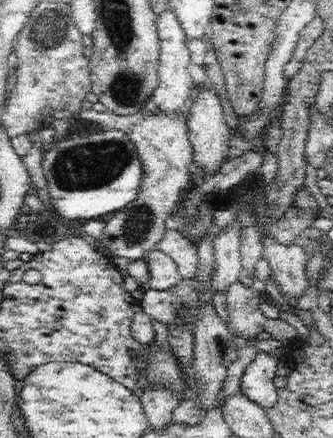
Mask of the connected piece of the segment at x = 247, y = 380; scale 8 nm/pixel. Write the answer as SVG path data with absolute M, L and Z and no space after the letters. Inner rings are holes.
M261 351L245 368L240 392L264 410L269 410L277 404L278 389L273 379L276 377L277 364L282 360L282 353L271 355L271 353Z

